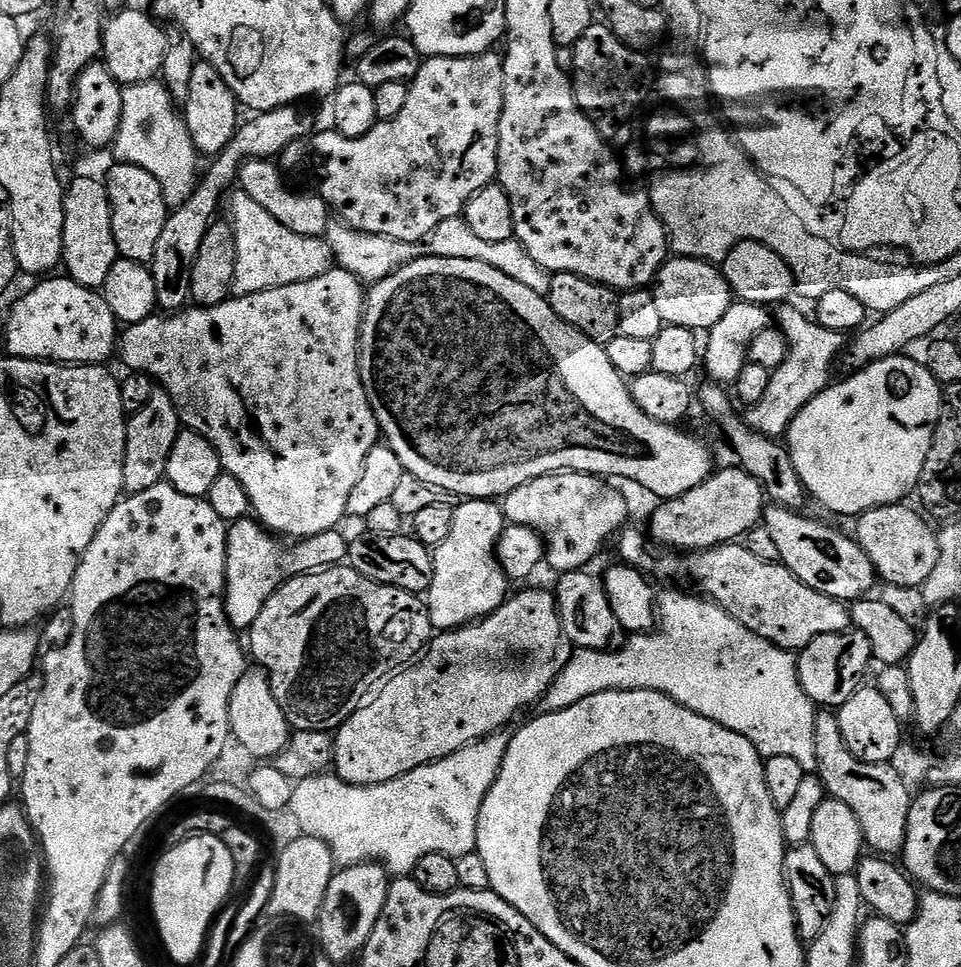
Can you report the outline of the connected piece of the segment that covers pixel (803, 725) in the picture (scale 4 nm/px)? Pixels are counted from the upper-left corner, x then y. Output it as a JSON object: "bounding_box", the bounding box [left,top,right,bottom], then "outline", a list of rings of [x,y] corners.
{"bounding_box":[543,591,818,770],"outline":[[[661,591],[658,596],[658,630],[651,634],[629,635],[621,648],[582,648],[573,651],[573,656],[563,661],[555,682],[544,693],[543,707],[549,712],[557,712],[603,692],[661,692],[674,702],[694,710],[694,714],[702,714],[702,718],[710,718],[710,722],[718,722],[718,726],[726,726],[742,734],[763,757],[794,758],[798,766],[806,770],[815,769],[814,718],[818,708],[800,685],[796,669],[797,653],[774,646],[766,642],[766,638],[758,638],[758,634],[746,630],[742,622],[738,622],[719,604],[696,596]]]}

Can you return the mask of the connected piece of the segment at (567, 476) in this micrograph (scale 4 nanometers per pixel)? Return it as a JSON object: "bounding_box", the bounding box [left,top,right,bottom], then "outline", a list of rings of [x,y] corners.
{"bounding_box":[503,472,629,574],"outline":[[[552,472],[548,476],[539,476],[503,497],[505,521],[508,524],[533,528],[544,537],[546,564],[547,567],[552,567],[556,574],[587,569],[588,563],[603,550],[604,543],[608,539],[611,541],[629,523],[627,498],[608,484],[611,483],[605,482],[601,477],[590,476],[586,472]]]}

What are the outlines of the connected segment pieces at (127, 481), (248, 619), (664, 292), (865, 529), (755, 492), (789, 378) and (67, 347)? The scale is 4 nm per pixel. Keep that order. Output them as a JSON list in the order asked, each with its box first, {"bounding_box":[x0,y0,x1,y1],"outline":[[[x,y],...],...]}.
[{"bounding_box":[124,387,182,494],"outline":[[[153,387],[150,403],[127,421],[128,437],[124,447],[124,492],[131,494],[150,490],[150,486],[161,483],[168,470],[170,450],[182,431],[180,416],[172,404],[170,394],[163,388]]]},{"bounding_box":[224,518,289,630],"outline":[[[252,518],[237,520],[229,527],[226,586],[224,587],[224,613],[228,615],[228,620],[233,628],[237,630],[251,629],[254,618],[258,618],[258,614],[262,614],[262,606],[266,606],[266,602],[280,589],[281,584],[284,583],[289,575],[288,552],[279,543],[283,544],[263,524]]]},{"bounding_box":[651,256,734,330],"outline":[[[676,256],[665,260],[651,293],[665,324],[686,326],[693,330],[712,329],[734,302],[732,287],[726,282],[723,271],[715,263],[694,257]]]},{"bounding_box":[854,502,940,589],"outline":[[[901,502],[863,512],[855,521],[854,539],[876,567],[877,577],[883,583],[885,580],[896,588],[919,589],[930,578],[930,574],[934,574],[934,566],[938,566],[940,541],[934,528],[932,532],[933,525],[919,511],[916,513],[908,506]]]},{"bounding_box":[652,466,766,554],"outline":[[[733,466],[713,471],[694,490],[686,490],[673,500],[657,503],[652,512],[653,541],[661,544],[661,549],[675,550],[680,554],[706,552],[721,544],[731,544],[747,537],[753,528],[763,521],[766,511],[766,497],[762,485],[743,468]]]},{"bounding_box":[746,306,846,438],"outline":[[[792,306],[777,307],[774,312],[775,323],[788,339],[788,357],[772,373],[764,397],[746,412],[748,424],[754,431],[773,438],[783,437],[800,411],[833,383],[832,367],[837,367],[840,354],[846,347],[845,333],[826,330],[810,318],[809,313],[807,316],[788,307]]]},{"bounding_box":[4,274,118,366],"outline":[[[64,274],[41,279],[37,284],[40,285],[30,289],[8,312],[8,321],[4,324],[7,355],[17,360],[42,360],[65,366],[107,365],[109,363],[107,360],[111,356],[113,359],[118,348],[118,321],[103,295],[99,291],[74,282]]]}]

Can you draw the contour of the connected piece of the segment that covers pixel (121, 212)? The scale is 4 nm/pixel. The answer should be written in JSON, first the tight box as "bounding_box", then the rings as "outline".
{"bounding_box":[106,163,170,264],"outline":[[[113,163],[113,168],[106,175],[106,187],[110,206],[112,207],[112,225],[117,253],[123,259],[133,260],[139,264],[148,264],[154,258],[154,246],[166,226],[170,211],[162,186],[154,174],[142,170],[142,166]]]}

